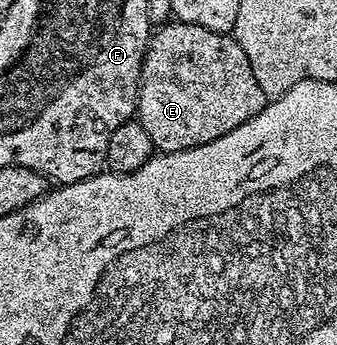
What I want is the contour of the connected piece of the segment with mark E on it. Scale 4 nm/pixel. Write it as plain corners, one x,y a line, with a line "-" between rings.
171,20
149,36
136,92
135,120
150,135
153,150
186,151
242,127
269,102
235,36

